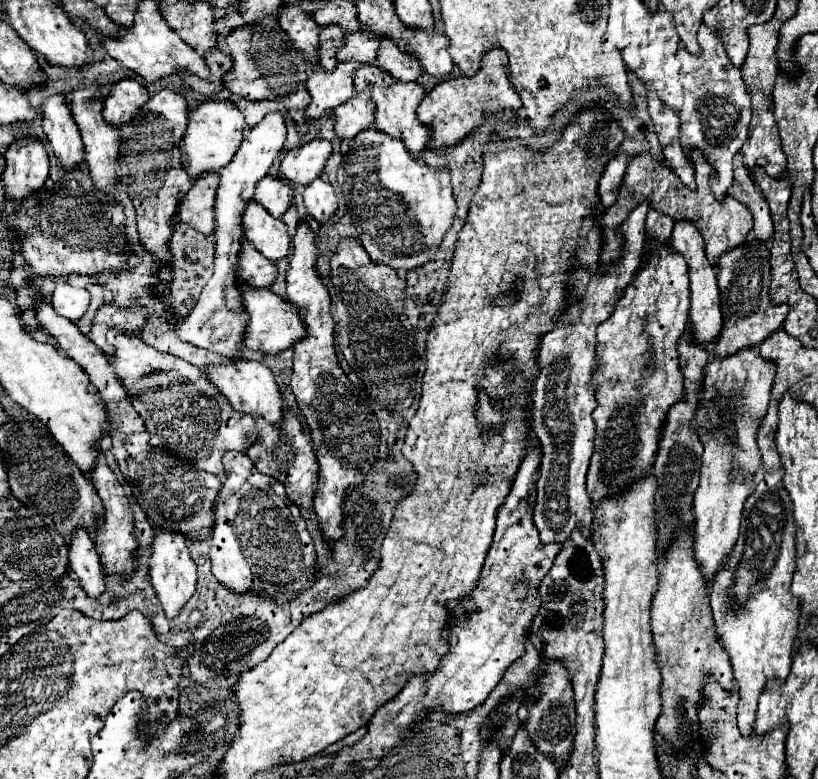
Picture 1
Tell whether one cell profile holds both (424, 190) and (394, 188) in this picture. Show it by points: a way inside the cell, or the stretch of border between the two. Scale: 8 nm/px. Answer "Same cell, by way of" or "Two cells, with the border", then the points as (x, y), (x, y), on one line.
Same cell, by way of (409, 187)

